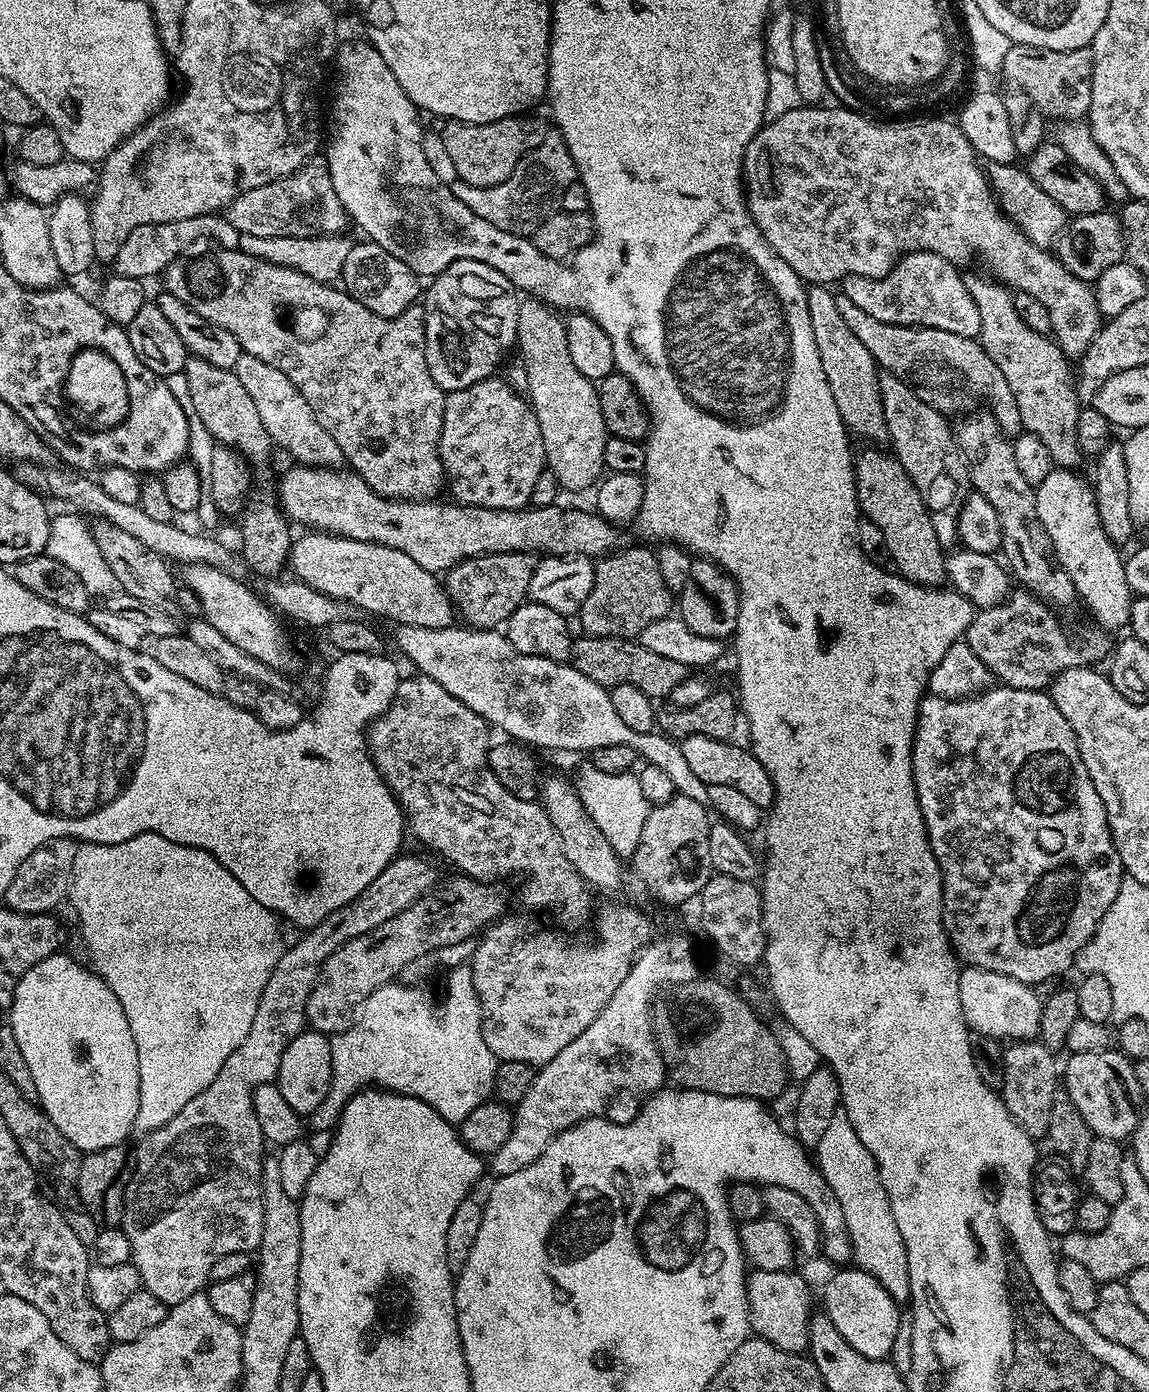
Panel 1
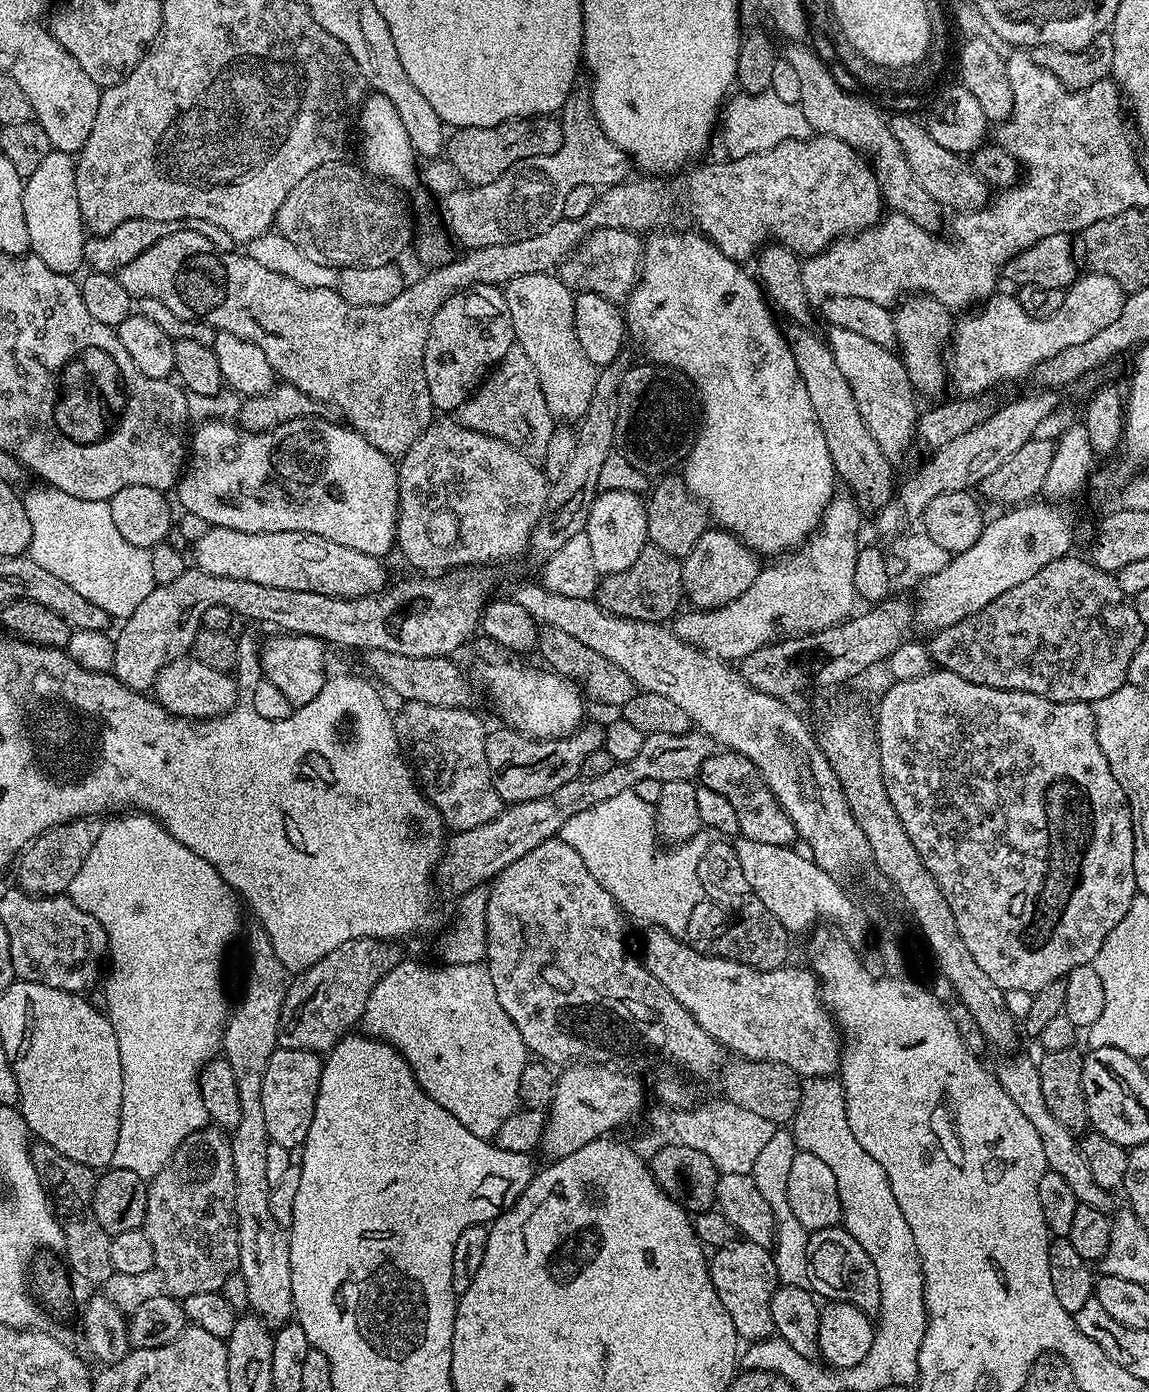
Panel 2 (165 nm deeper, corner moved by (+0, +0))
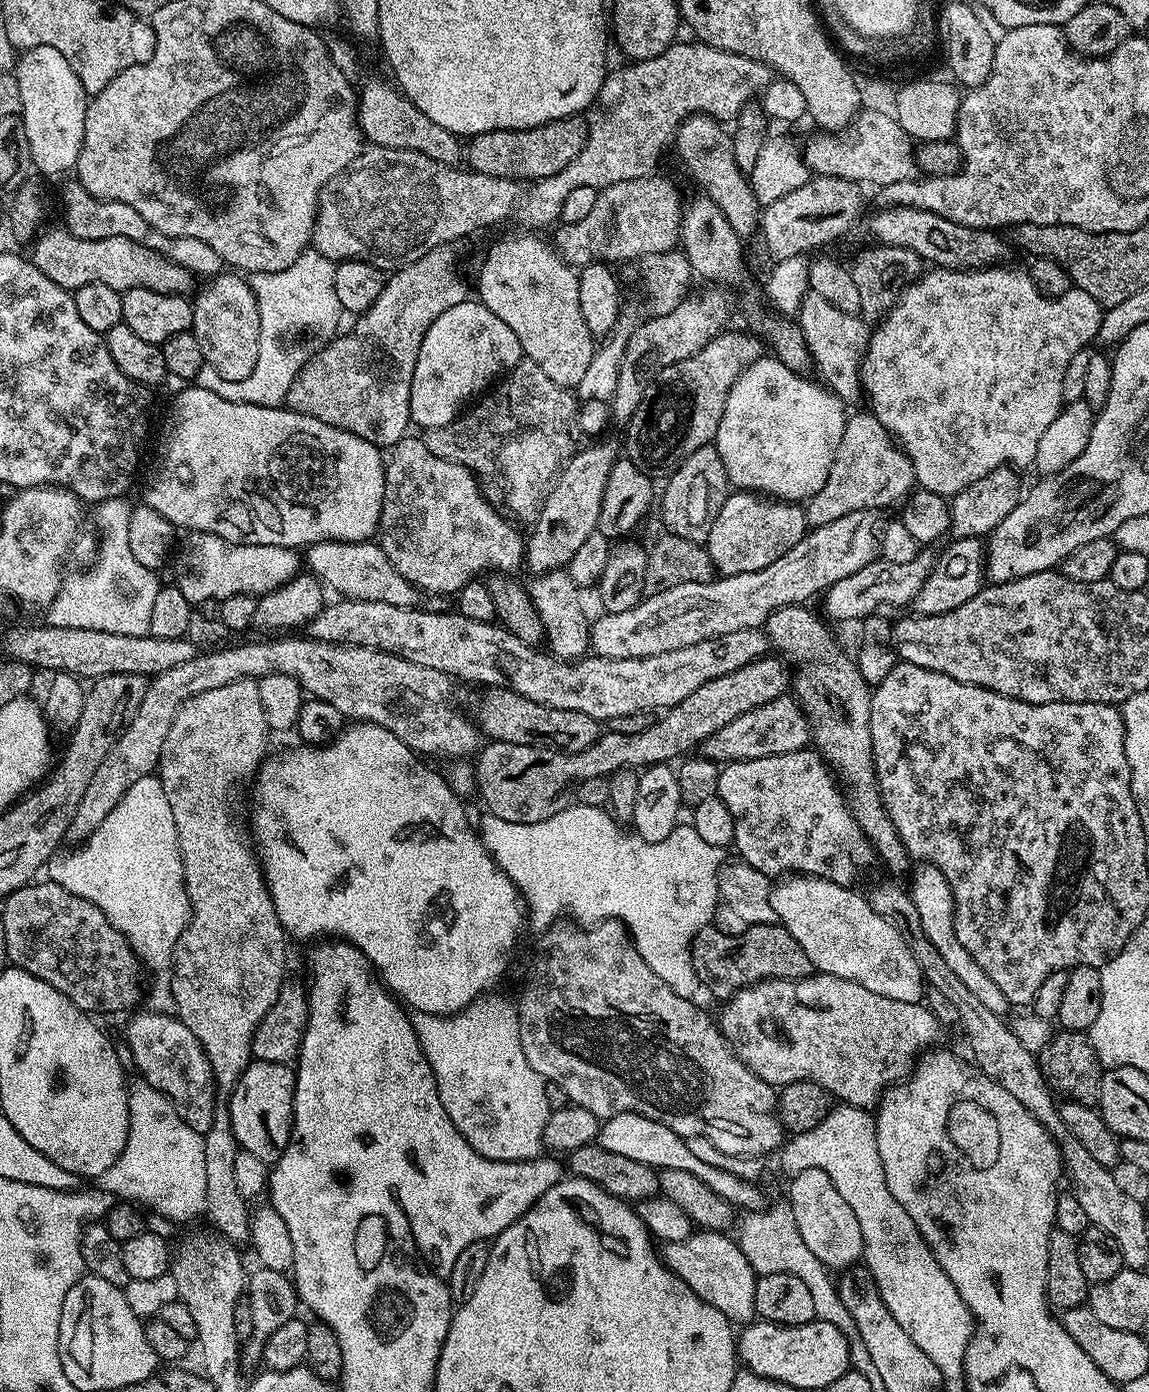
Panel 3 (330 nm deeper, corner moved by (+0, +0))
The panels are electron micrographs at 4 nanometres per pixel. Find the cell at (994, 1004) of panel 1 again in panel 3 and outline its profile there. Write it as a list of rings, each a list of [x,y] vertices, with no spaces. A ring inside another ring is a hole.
[[[794,874],[773,887],[771,905],[777,921],[805,951],[817,973],[858,982],[882,998],[921,1003],[926,981],[913,952],[894,924],[882,918],[856,890],[828,879]]]

